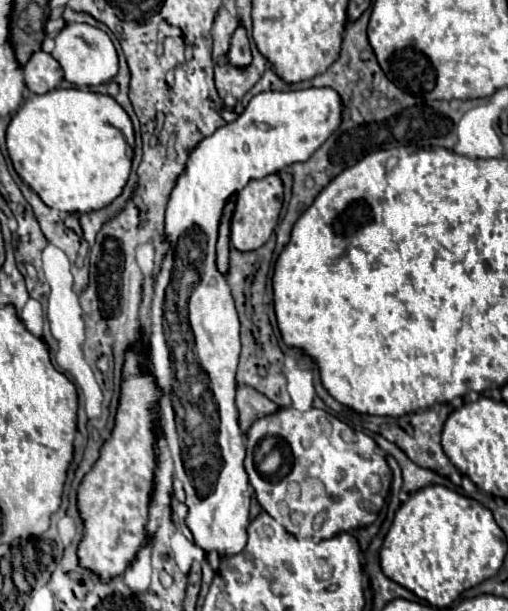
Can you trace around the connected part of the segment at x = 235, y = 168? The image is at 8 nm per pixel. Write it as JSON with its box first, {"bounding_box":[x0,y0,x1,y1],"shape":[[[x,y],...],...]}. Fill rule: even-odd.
{"bounding_box":[150,87,342,555],"shape":[[[308,87],[308,89],[298,89],[298,91],[264,91],[264,93],[258,93],[256,97],[250,99],[248,107],[244,109],[242,115],[238,115],[236,121],[218,127],[210,137],[204,137],[190,151],[186,167],[178,175],[178,181],[176,181],[176,185],[172,189],[170,199],[168,199],[166,219],[164,219],[164,241],[170,245],[170,249],[166,251],[166,255],[162,259],[162,265],[160,265],[160,271],[158,271],[156,279],[154,279],[154,297],[152,297],[152,307],[150,307],[152,309],[152,313],[150,313],[150,325],[152,325],[152,333],[150,333],[150,363],[152,363],[152,373],[156,377],[156,385],[162,391],[162,395],[160,395],[162,427],[166,431],[168,443],[176,443],[172,447],[172,459],[174,459],[174,475],[182,481],[184,491],[186,491],[186,505],[188,505],[186,525],[190,527],[190,531],[194,535],[194,543],[198,547],[202,547],[206,553],[208,551],[218,551],[220,555],[240,553],[244,549],[244,545],[246,545],[246,527],[248,527],[248,519],[250,519],[250,485],[248,485],[248,475],[244,471],[246,447],[244,447],[244,435],[242,435],[242,431],[238,427],[238,411],[236,411],[236,403],[234,403],[236,365],[238,365],[238,357],[240,357],[240,321],[238,321],[238,313],[236,313],[234,299],[230,295],[230,287],[226,283],[226,277],[216,267],[216,241],[218,241],[218,229],[220,229],[220,223],[222,223],[222,213],[224,213],[224,207],[230,201],[230,197],[236,195],[248,181],[264,179],[264,177],[268,177],[272,173],[278,173],[280,169],[284,169],[284,167],[288,167],[292,163],[306,161],[320,147],[320,143],[324,143],[324,139],[328,139],[328,135],[332,135],[332,131],[340,125],[340,113],[342,113],[340,97],[330,87],[324,87],[324,89]]]}

